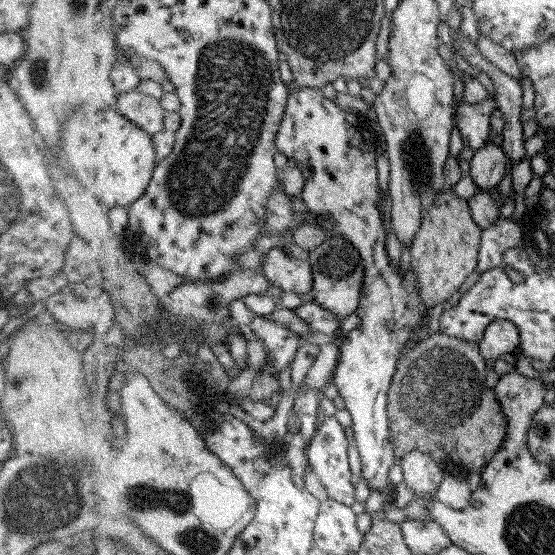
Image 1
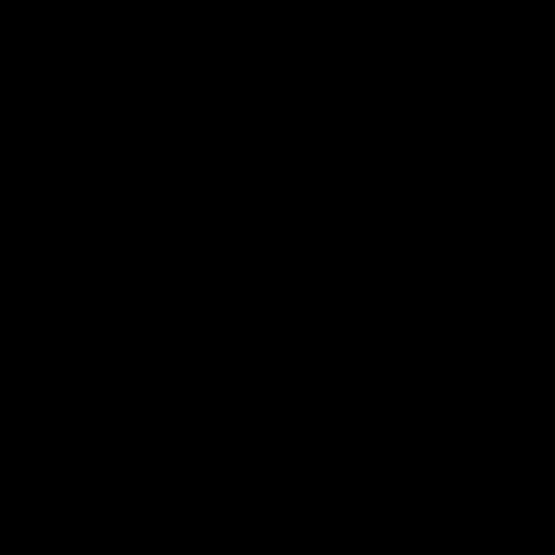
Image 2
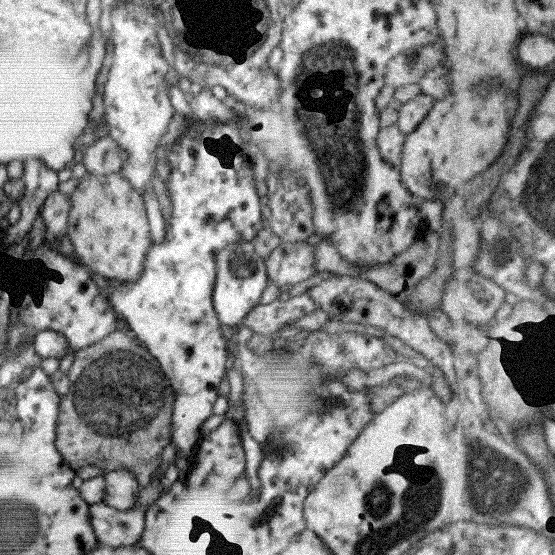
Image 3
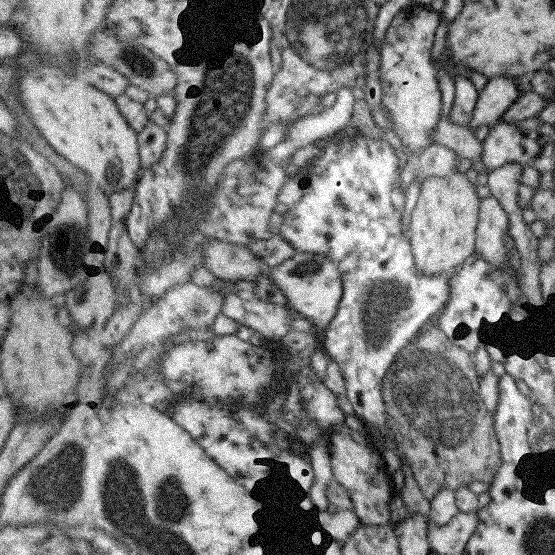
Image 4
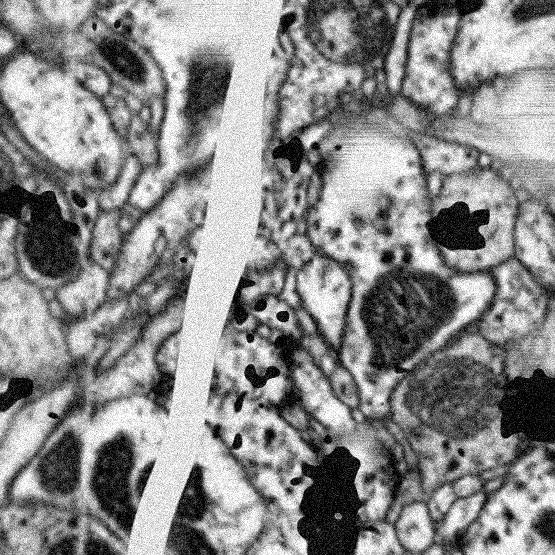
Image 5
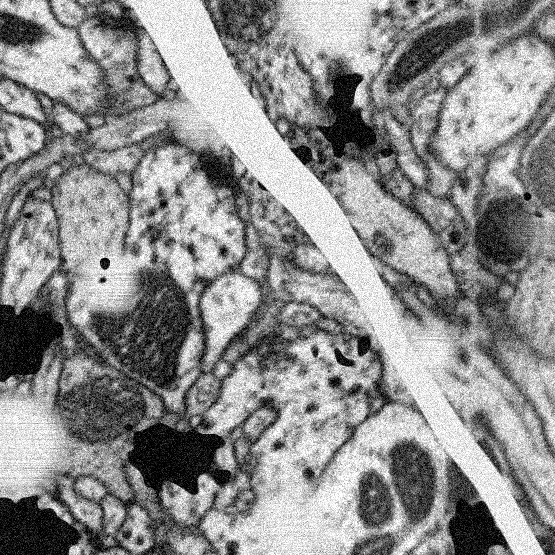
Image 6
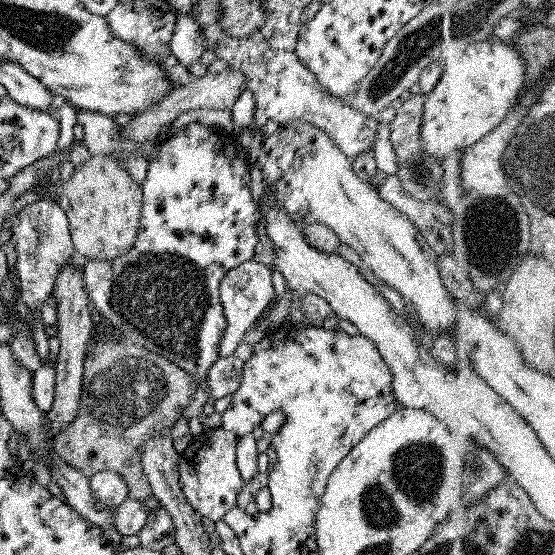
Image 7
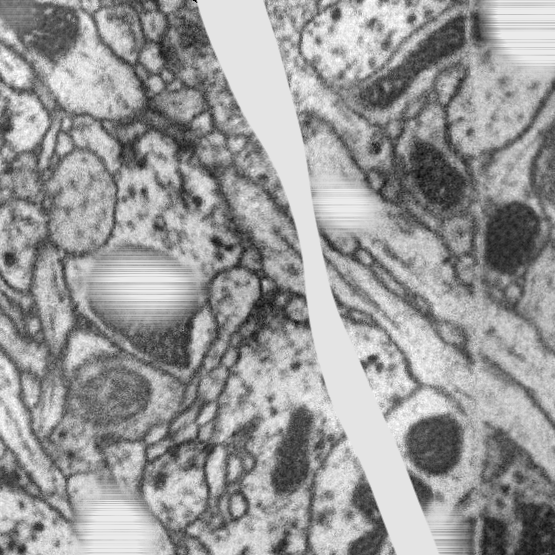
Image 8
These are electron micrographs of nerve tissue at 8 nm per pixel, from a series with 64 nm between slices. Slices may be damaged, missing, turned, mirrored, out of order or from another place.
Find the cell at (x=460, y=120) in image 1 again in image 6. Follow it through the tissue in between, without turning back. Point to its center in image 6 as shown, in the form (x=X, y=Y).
(x=15, y=99)

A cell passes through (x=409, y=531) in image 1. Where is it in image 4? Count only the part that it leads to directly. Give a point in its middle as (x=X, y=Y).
(x=450, y=542)

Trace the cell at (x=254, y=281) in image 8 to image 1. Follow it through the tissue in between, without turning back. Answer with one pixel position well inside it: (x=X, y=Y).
(x=339, y=277)

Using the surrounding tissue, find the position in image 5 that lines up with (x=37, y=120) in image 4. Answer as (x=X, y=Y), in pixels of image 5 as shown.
(x=24, y=123)

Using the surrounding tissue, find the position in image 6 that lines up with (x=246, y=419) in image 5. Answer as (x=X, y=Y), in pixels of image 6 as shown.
(x=321, y=419)

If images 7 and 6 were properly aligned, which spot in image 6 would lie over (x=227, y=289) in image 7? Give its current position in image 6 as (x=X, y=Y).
(x=210, y=304)

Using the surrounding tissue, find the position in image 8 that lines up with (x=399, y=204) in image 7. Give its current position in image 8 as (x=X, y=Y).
(x=419, y=215)

